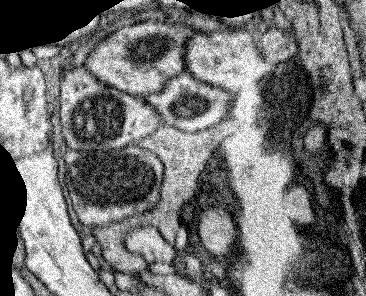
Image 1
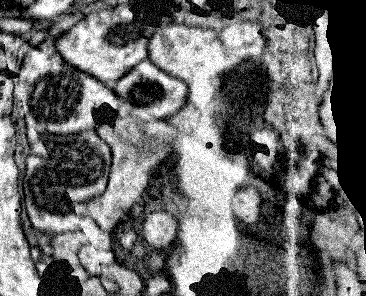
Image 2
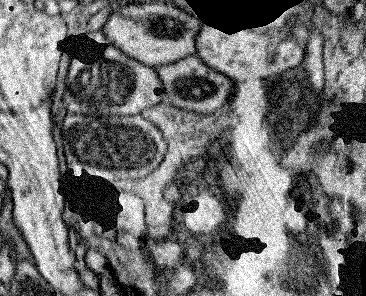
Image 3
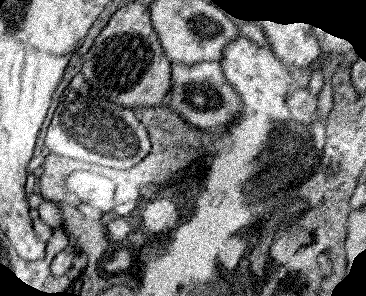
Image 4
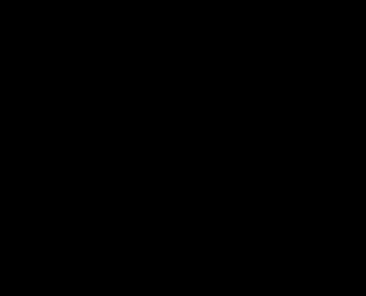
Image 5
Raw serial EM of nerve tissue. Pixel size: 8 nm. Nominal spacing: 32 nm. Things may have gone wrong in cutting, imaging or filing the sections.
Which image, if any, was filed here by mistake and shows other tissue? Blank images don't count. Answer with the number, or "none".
none

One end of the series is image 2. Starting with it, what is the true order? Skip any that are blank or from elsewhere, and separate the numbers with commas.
2, 1, 4, 3

